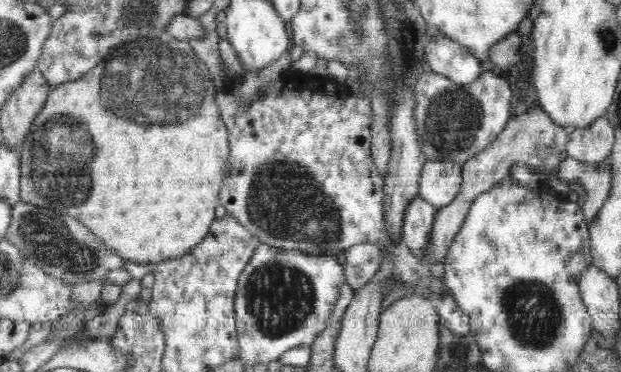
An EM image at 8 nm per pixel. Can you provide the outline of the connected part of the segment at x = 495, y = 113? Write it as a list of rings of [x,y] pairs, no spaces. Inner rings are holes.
[[[484,65],[480,77],[471,84],[457,84],[433,71],[423,72],[413,89],[416,131],[427,161],[450,160],[463,166],[469,158],[483,152],[513,117],[513,86],[491,65]]]

